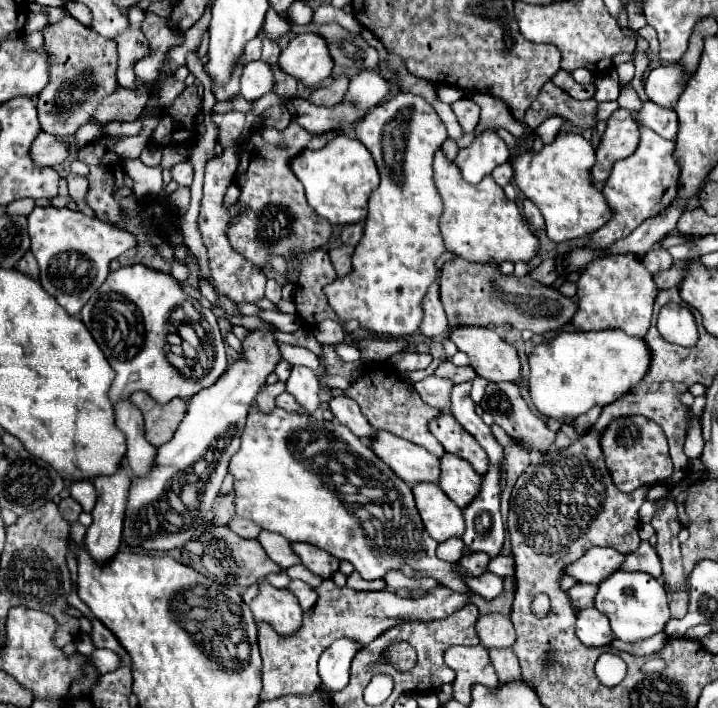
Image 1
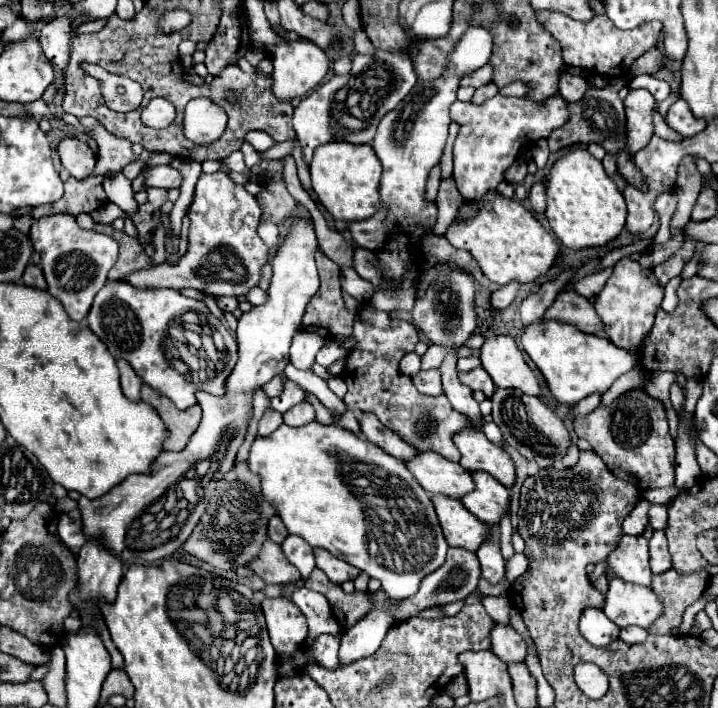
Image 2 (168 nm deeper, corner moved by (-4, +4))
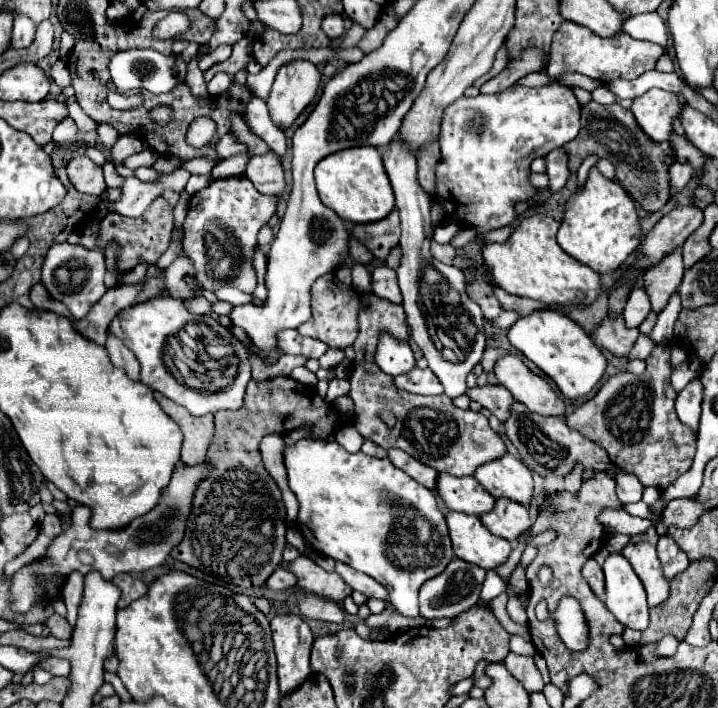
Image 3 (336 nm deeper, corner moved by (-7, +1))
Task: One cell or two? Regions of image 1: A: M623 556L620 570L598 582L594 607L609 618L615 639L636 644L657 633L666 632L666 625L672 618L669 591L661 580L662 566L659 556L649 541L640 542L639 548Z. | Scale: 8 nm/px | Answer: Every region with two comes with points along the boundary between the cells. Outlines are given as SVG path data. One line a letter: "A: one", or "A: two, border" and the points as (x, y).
A: two, border (620, 570), (640, 570), (660, 579)

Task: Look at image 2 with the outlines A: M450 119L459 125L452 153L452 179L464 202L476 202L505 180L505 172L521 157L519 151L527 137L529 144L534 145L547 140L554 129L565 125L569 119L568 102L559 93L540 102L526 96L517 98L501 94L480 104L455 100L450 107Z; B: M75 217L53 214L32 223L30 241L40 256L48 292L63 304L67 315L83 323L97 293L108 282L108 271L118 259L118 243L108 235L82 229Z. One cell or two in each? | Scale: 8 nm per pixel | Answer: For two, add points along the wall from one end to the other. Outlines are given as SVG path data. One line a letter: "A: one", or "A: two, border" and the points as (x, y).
A: one
B: one

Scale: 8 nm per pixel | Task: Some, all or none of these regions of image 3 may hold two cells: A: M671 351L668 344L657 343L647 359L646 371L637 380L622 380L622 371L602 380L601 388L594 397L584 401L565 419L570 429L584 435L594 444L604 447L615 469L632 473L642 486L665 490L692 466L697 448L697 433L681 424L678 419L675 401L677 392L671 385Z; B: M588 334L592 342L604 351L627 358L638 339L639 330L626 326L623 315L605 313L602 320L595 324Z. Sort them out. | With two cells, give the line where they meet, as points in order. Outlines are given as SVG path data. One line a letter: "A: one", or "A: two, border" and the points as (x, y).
A: one
B: one

